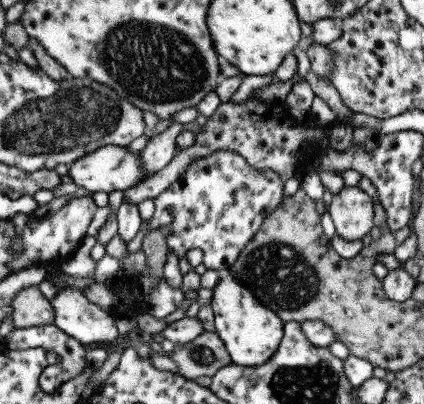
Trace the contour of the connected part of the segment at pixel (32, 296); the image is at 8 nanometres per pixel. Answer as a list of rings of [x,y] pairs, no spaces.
[[[38,285],[22,288],[12,299],[14,329],[44,326],[55,321],[51,301],[40,293]]]

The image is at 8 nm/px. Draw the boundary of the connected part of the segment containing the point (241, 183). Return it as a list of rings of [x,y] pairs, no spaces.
[[[218,150],[206,157],[196,159],[186,167],[186,172],[179,176],[166,190],[153,198],[155,212],[146,226],[146,230],[160,230],[166,236],[167,246],[179,259],[194,248],[203,251],[203,263],[207,269],[228,270],[238,259],[250,239],[258,232],[267,216],[282,202],[284,184],[274,170],[258,172],[254,170],[242,155],[229,150]]]

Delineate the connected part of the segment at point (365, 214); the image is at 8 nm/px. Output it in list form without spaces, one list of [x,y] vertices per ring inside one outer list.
[[[345,186],[334,194],[327,212],[335,224],[336,234],[346,240],[362,240],[373,227],[373,200],[357,186]]]

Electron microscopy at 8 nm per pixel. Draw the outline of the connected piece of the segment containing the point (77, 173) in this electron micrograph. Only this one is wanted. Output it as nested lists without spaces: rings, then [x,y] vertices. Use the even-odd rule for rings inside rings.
[[[106,145],[97,148],[94,151],[84,155],[82,158],[72,163],[69,167],[70,178],[74,184],[78,184],[80,188],[95,192],[114,192],[114,190],[122,190],[123,192],[142,182],[144,170],[140,168],[140,154],[130,152],[127,147]]]

